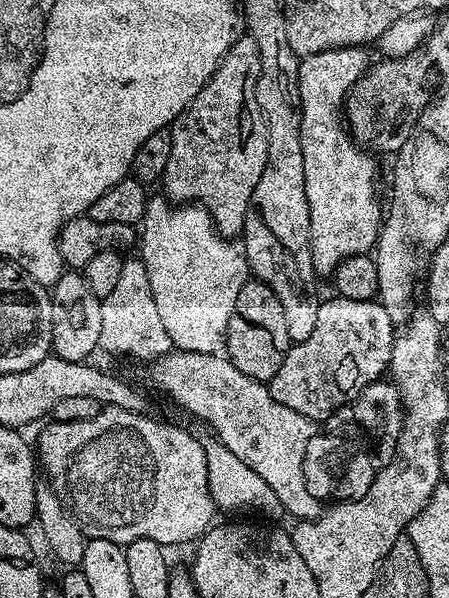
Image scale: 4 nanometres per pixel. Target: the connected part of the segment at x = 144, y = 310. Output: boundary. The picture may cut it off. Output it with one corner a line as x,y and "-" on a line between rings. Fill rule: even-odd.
133,256
133,259
130,257
125,261
115,288
101,299
101,311
103,320
99,331
99,347
102,351
152,360
174,349
171,336
167,336
160,320
155,296
151,296
151,280
147,280
147,268
140,257

